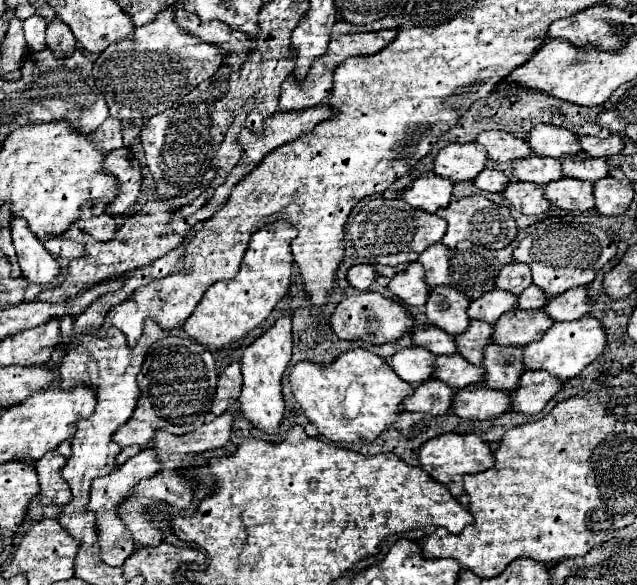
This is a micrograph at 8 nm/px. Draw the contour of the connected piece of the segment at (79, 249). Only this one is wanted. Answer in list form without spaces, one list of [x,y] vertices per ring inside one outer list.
[[[54,237],[54,239],[48,239],[44,241],[44,245],[50,245],[52,249],[52,255],[54,257],[62,257],[62,259],[76,259],[76,257],[82,257],[86,253],[86,249],[76,243],[76,241],[68,241],[64,237]]]

